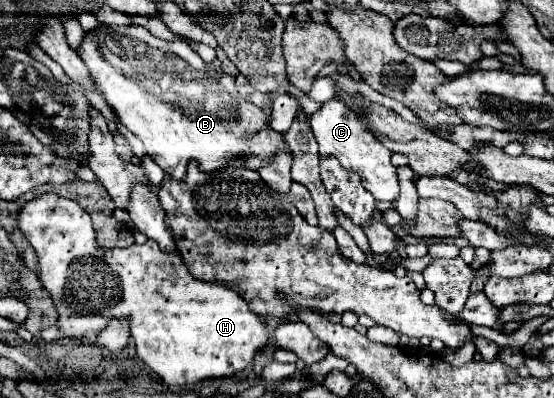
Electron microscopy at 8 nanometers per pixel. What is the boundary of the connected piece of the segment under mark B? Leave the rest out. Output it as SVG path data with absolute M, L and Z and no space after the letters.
M99 24L95 30L83 34L77 56L85 62L95 86L113 108L117 120L129 132L133 132L143 142L151 158L177 180L185 176L185 166L191 160L195 160L203 172L213 172L229 164L243 166L237 156L249 154L245 138L267 124L263 110L239 96L233 76L221 76L215 70L203 68L203 60L191 50L187 42L159 40L143 26Z

